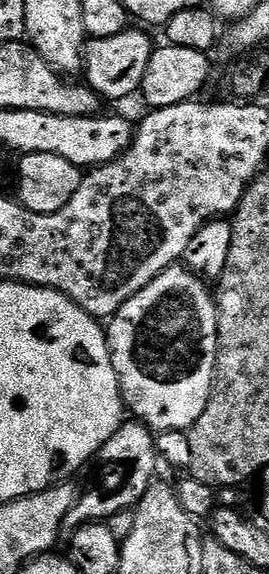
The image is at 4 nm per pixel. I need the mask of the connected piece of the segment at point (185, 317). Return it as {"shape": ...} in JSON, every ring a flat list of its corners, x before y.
{"shape":[[184,265,168,267,166,271,159,273,159,277,155,277,155,281,151,281,143,289,139,289,139,293,135,293,135,297,131,297,108,320,107,338,111,365,115,369,115,377,121,386,122,400,128,414,134,420,144,423,154,433,160,433,160,431,166,431,166,433,188,432,189,428,195,425,195,421,199,421,199,417,203,417,203,409,207,409,207,401,213,392,213,378,217,372,217,300,214,292,208,291,205,287,208,287,206,280,202,279,200,275,193,274,188,267]]}

